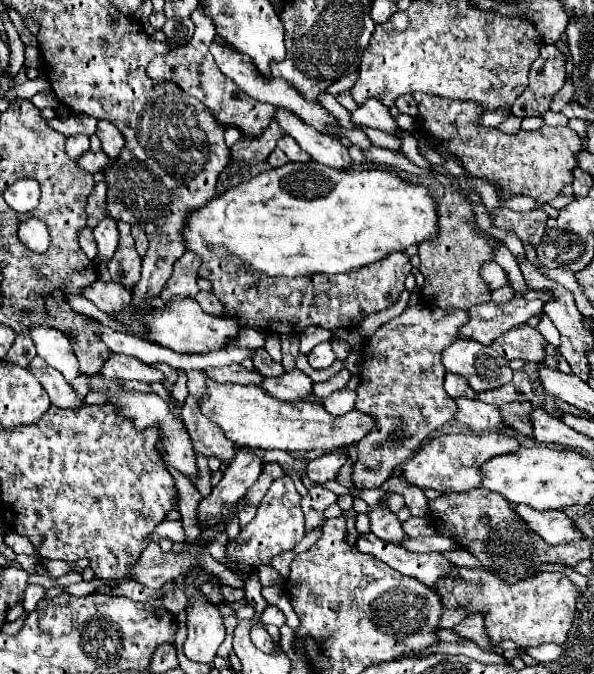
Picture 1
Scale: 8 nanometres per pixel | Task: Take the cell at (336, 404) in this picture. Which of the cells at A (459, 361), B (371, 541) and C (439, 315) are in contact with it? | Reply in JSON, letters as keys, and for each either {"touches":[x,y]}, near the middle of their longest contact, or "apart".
{"A":"apart","B":"apart","C":{"touches":[355,398]}}

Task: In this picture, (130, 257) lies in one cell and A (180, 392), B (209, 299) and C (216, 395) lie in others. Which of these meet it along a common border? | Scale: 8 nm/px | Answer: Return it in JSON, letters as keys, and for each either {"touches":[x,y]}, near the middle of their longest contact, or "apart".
{"A":"apart","B":"apart","C":"apart"}

